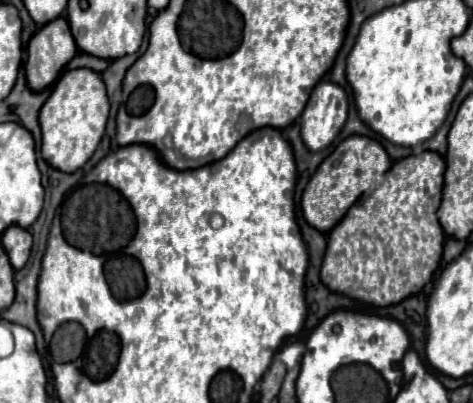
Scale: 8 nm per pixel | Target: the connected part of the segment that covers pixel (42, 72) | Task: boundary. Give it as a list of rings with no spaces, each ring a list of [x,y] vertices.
[[[64,18],[46,24],[28,42],[28,60],[24,66],[28,88],[32,92],[42,92],[52,86],[76,52],[70,26]]]

